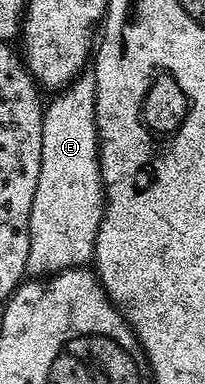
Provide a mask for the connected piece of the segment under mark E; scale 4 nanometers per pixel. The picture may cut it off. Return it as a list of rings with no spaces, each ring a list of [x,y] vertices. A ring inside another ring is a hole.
[[[82,72],[48,99],[43,116],[43,152],[39,164],[39,184],[35,184],[35,200],[31,200],[31,228],[26,271],[33,276],[48,276],[85,268],[93,261],[95,236],[105,211],[105,185],[101,179],[101,161],[97,143],[95,100],[97,89],[92,73]]]

